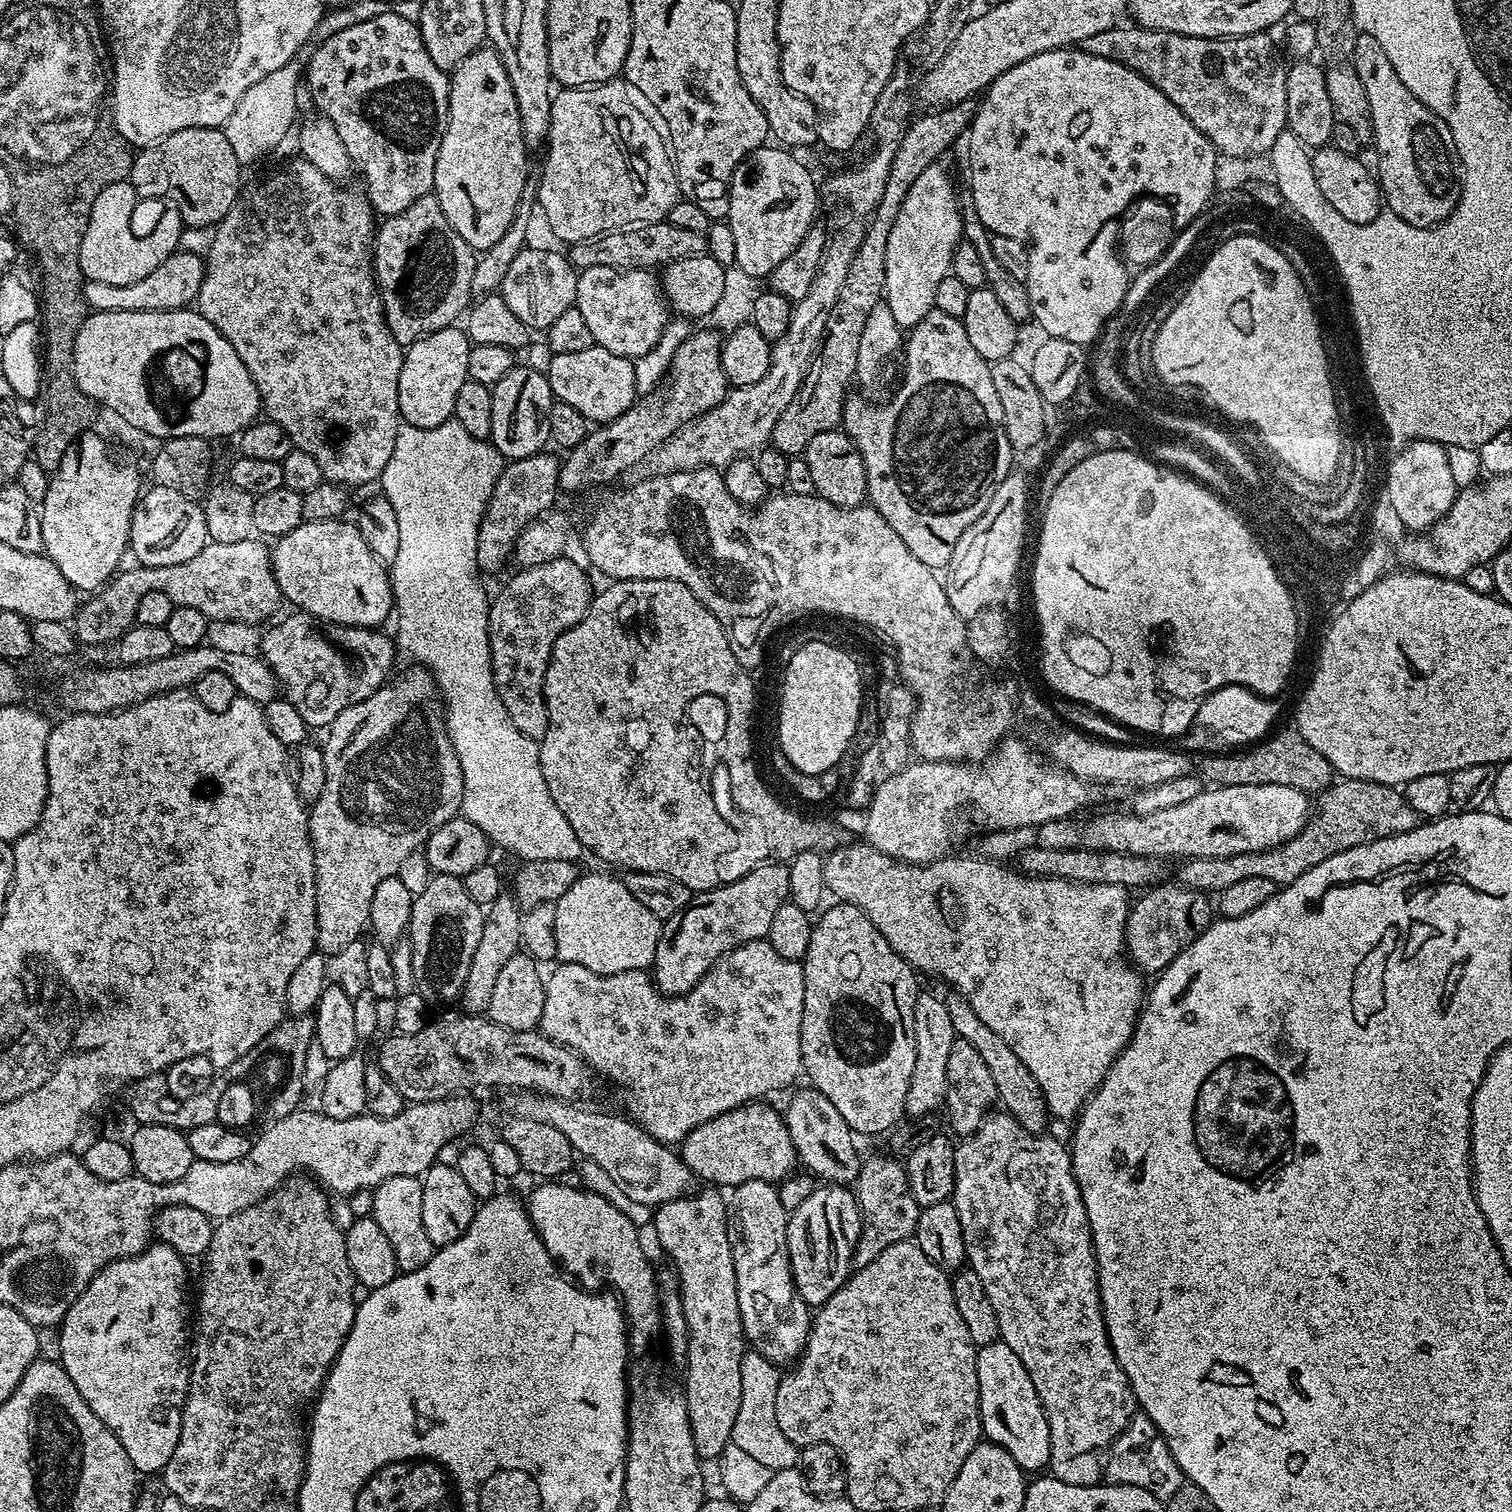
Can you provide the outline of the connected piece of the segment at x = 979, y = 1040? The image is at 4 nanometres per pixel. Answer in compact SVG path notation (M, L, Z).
M955 990L948 992L944 996L944 1001L950 1013L950 1022L954 1025L957 1037L970 1042L974 1046L974 1050L981 1054L986 1066L989 1067L990 1074L993 1075L999 1103L1023 1129L1030 1130L1031 1133L1042 1134L1047 1129L1045 1126L1049 1111L1037 1079L1027 1069L1026 1064L1018 1058L1018 1054L1011 1050L1009 1043L1004 1038L999 1037L997 1031L990 1029L990 1026L978 1018L968 999Z

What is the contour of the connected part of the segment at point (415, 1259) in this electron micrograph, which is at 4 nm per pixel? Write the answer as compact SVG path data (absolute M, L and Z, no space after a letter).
M395 1176L394 1178L386 1178L386 1182L378 1185L371 1196L371 1218L374 1222L378 1222L382 1234L386 1234L390 1247L394 1249L397 1269L401 1273L406 1273L426 1266L426 1262L430 1262L434 1249L426 1234L426 1226L422 1226L421 1177Z

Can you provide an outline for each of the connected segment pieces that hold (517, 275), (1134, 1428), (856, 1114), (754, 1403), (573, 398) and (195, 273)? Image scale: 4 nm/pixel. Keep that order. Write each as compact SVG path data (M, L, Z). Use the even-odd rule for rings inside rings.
M521 249L503 278L498 294L510 306L520 321L526 322L530 330L547 330L564 311L570 310L576 303L577 269L572 267L563 251L554 253L549 250Z
M1143 1414L1132 1417L1122 1434L1112 1441L1112 1447L1106 1453L1106 1476L1114 1484L1133 1484L1142 1490L1150 1490L1158 1499L1167 1502L1174 1490L1186 1483L1184 1471L1174 1462L1160 1431Z
M836 902L833 905L833 908L825 907L819 913L819 916L821 915L820 920L818 916L818 919L813 923L810 946L802 961L806 990L804 991L804 1005L802 1006L800 1063L803 1075L805 1077L808 1075L812 1079L809 1080L811 1087L816 1088L822 1094L826 1094L826 1098L830 1098L830 1103L838 1110L838 1114L842 1114L842 1118L846 1118L846 1122L852 1128L853 1133L860 1135L861 1132L864 1136L876 1136L879 1132L890 1131L900 1119L905 1119L906 1116L904 1110L906 1090L910 1090L910 1074L914 1074L914 1054L916 1053L914 1046L914 1002L918 995L918 987L916 988L918 976L914 969L894 951L890 942L886 942L886 938L882 938L882 934L874 926L874 922L870 922L870 918L866 918L866 914L862 914L862 910L858 910L858 906L843 902Z
M755 1350L745 1351L742 1358L742 1406L738 1406L738 1418L734 1418L732 1442L746 1450L755 1461L762 1462L773 1472L797 1467L801 1449L797 1448L778 1426L778 1414L774 1410L774 1398L778 1398L778 1382L782 1372L775 1364Z
M593 346L578 350L578 354L555 354L551 359L546 375L553 397L561 404L574 406L593 425L617 420L638 400L636 366L627 356L610 354L610 350Z
M177 250L172 253L154 274L146 274L138 282L130 282L130 286L110 286L110 282L84 281L84 300L89 309L97 312L173 312L175 308L187 308L195 301L196 295L200 293L200 287L204 281L204 270L206 264L201 257L193 253Z

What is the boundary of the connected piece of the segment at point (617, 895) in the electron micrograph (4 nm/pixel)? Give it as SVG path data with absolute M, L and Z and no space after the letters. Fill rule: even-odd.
M592 872L589 874L581 874L576 879L574 886L570 886L570 890L566 890L566 894L562 894L562 898L555 901L557 913L555 915L553 930L554 939L557 943L556 955L563 963L566 964L581 964L586 966L586 970L594 970L594 974L622 974L626 970L648 970L652 968L654 962L654 954L658 950L658 938L660 937L660 930L662 922L654 914L650 914L650 910L646 910L646 906L642 906L642 902L638 902L638 898L634 898L634 894L630 894L630 890L626 890L623 879L617 878L615 880L612 876L603 876L600 872Z

